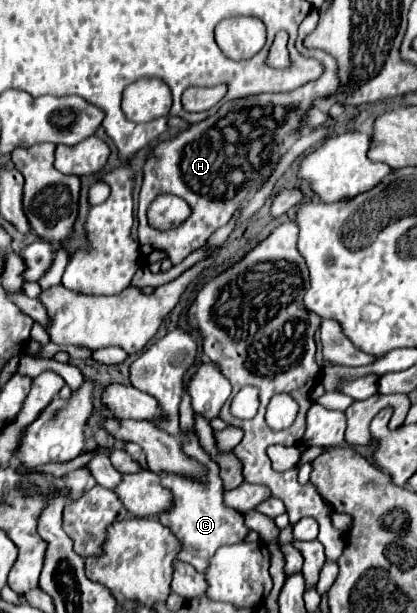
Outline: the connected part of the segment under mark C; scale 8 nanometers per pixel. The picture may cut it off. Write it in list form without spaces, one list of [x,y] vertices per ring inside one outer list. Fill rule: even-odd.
[[[186,434],[182,436],[182,450],[196,458],[198,462],[208,466],[208,486],[204,488],[202,482],[188,480],[184,476],[170,476],[170,474],[160,474],[162,476],[162,484],[166,488],[170,488],[172,496],[174,496],[174,508],[170,512],[164,512],[158,516],[158,520],[168,526],[174,536],[182,542],[182,550],[178,554],[178,558],[190,566],[194,566],[198,572],[206,572],[210,558],[214,556],[214,552],[224,546],[224,544],[238,544],[248,536],[248,528],[244,524],[244,514],[240,514],[234,508],[228,508],[224,504],[224,486],[222,480],[218,476],[218,464],[210,460],[210,456],[200,448],[200,442],[196,440],[196,434]]]

